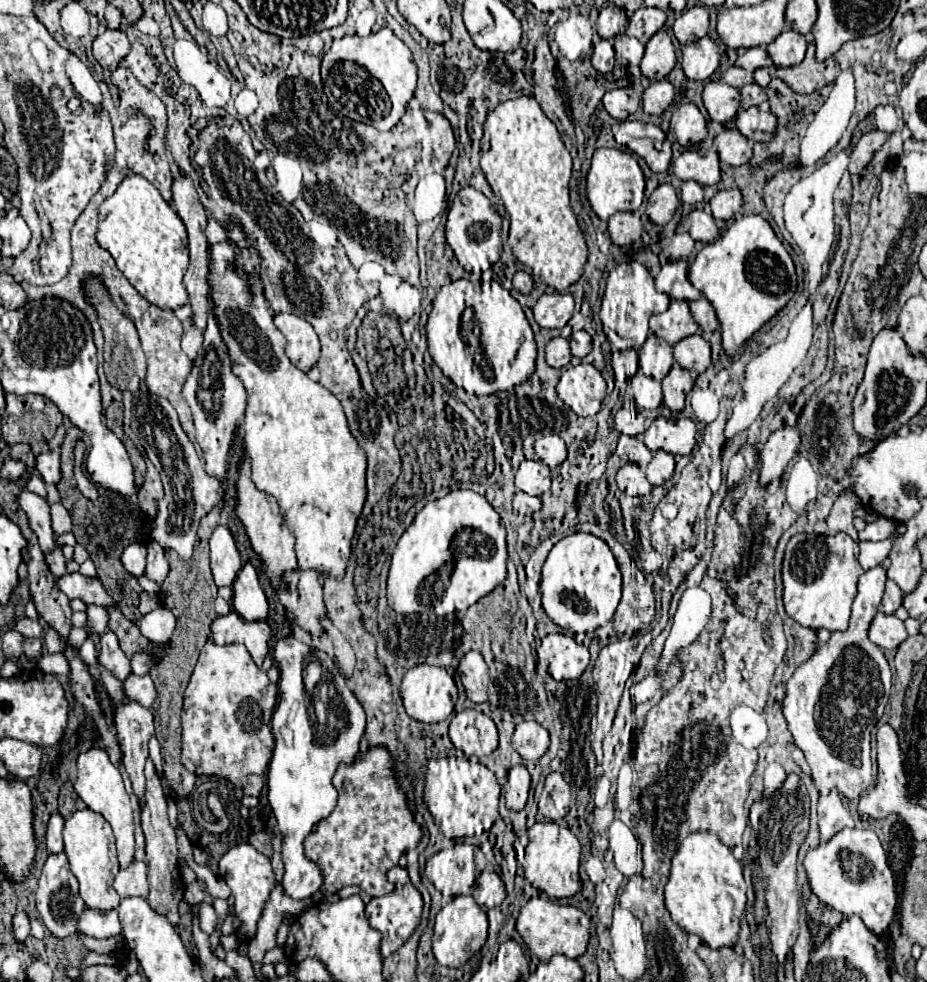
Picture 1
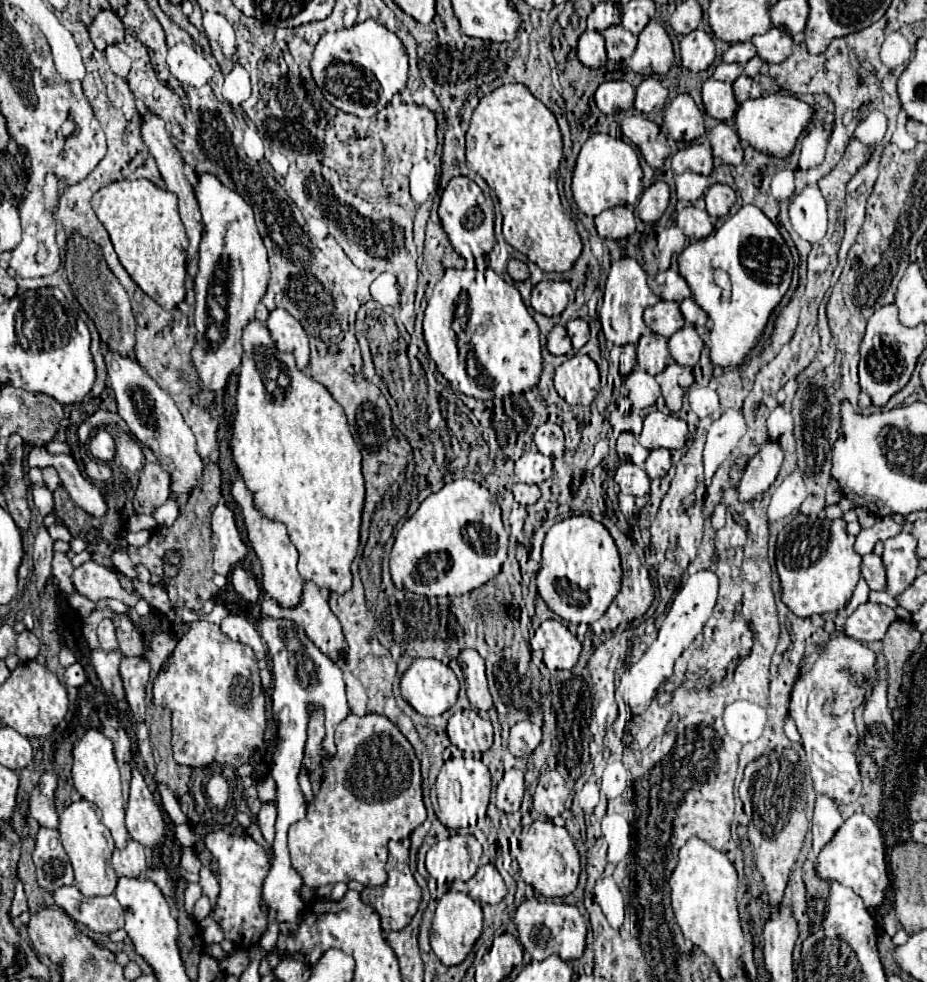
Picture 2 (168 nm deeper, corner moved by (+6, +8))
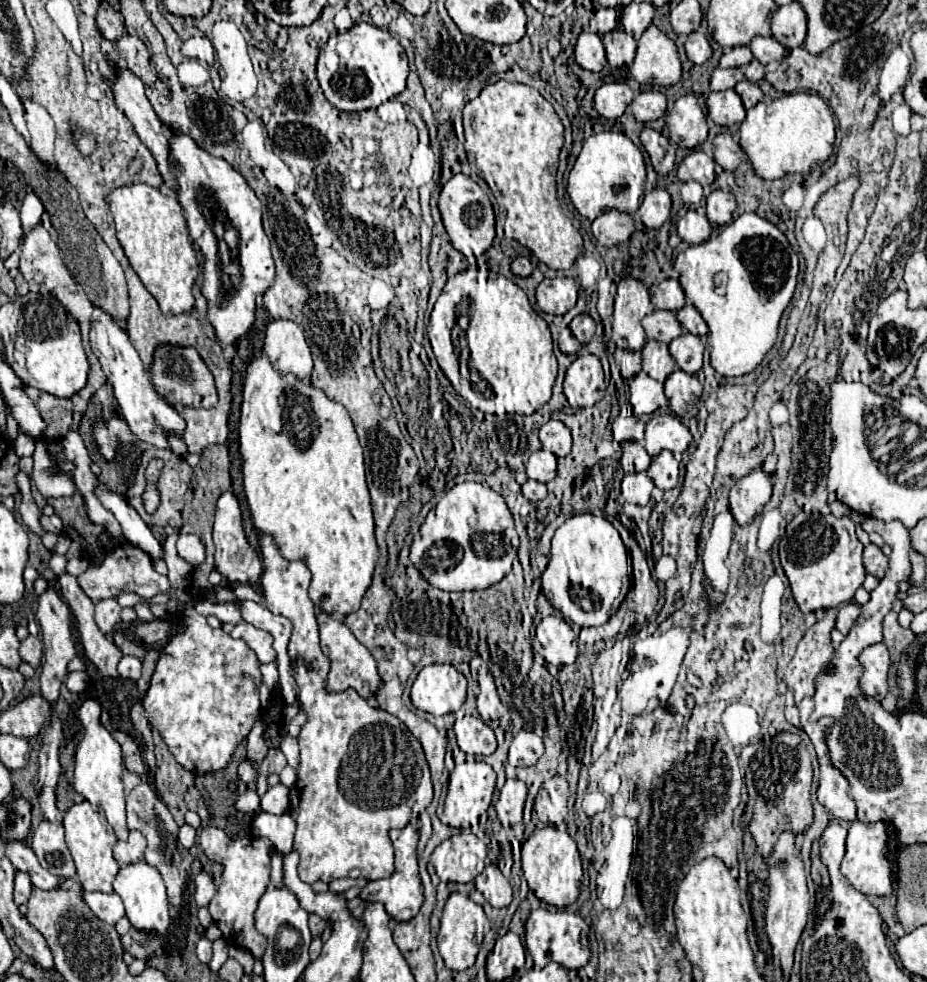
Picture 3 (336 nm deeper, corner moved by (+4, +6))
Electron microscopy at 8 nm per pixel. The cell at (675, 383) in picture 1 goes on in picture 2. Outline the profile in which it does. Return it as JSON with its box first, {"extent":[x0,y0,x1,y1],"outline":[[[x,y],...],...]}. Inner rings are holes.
{"extent":[657,361,691,411],"outline":[[[671,361],[663,373],[657,375],[657,383],[661,385],[665,403],[671,411],[679,411],[681,409],[681,401],[683,401],[683,393],[691,383],[691,375],[689,375],[689,367],[677,365],[675,361]]]}

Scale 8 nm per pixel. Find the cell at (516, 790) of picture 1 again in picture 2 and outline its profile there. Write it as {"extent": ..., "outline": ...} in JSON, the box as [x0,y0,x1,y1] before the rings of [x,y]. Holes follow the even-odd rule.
{"extent":[495,767,524,813],"outline":[[[517,767],[505,771],[503,779],[497,783],[497,789],[495,789],[497,807],[505,813],[519,811],[524,792],[524,773],[521,773]]]}

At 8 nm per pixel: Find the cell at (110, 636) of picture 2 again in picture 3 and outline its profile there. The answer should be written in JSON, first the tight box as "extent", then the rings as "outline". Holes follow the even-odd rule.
{"extent":[95,599,121,635],"outline":[[[101,599],[95,603],[95,621],[105,635],[121,621],[121,609],[117,599]]]}

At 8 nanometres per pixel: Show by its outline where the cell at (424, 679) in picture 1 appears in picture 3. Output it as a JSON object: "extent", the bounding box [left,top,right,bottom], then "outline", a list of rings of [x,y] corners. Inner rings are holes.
{"extent":[411,663,467,715],"outline":[[[449,663],[423,667],[411,689],[413,705],[431,715],[457,711],[465,703],[465,695],[467,679]]]}

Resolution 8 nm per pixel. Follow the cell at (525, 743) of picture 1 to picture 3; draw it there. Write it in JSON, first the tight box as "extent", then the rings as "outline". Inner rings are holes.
{"extent":[509,731,543,767],"outline":[[[519,731],[509,747],[509,765],[529,767],[543,755],[543,739],[533,731]]]}

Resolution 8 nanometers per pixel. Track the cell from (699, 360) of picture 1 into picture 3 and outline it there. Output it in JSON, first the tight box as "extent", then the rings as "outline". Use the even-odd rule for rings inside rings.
{"extent":[669,333,703,375],"outline":[[[683,333],[677,339],[669,343],[671,357],[675,363],[689,375],[695,375],[701,371],[701,361],[703,361],[703,343],[699,341],[697,335]]]}

